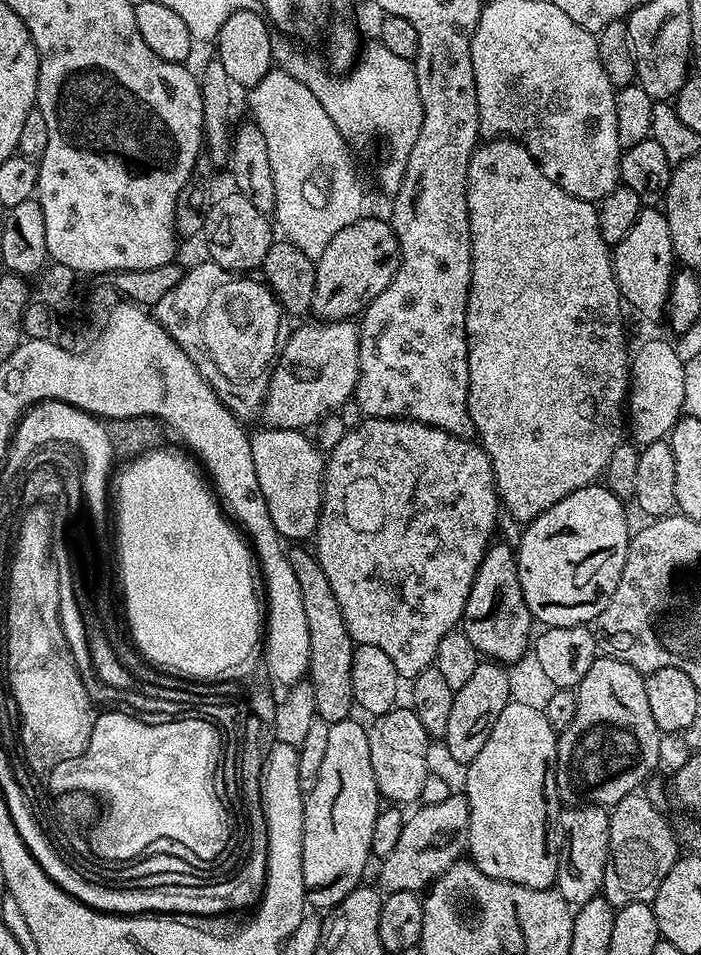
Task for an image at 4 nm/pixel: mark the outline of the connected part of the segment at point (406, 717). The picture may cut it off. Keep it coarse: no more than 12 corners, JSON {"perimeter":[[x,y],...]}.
{"perimeter":[[411,707],[367,727],[381,797],[417,803],[432,746]]}

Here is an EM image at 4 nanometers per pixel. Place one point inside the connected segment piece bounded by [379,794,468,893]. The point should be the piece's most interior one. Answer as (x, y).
(422, 847)

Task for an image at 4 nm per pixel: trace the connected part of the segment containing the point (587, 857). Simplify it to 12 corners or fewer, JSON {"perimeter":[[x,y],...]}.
{"perimeter":[[609,809],[559,813],[568,860],[554,887],[568,905],[604,891]]}

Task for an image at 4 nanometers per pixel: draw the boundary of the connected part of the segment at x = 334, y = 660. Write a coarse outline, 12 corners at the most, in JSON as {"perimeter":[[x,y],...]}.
{"perimeter":[[288,548],[310,626],[307,679],[327,724],[354,712],[354,641],[315,555]]}

